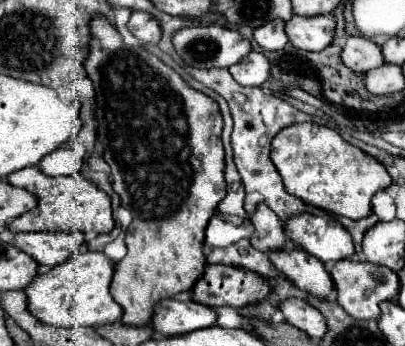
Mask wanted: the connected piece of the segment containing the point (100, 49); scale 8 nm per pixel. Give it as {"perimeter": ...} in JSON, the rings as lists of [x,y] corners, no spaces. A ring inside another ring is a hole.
{"perimeter":[[[94,16],[88,28],[90,48],[84,68],[96,90],[94,112],[100,114],[96,116],[98,140],[104,148],[104,160],[112,168],[112,188],[120,196],[122,206],[132,212],[132,224],[126,230],[128,254],[116,264],[112,296],[124,310],[122,322],[146,326],[158,300],[190,290],[204,272],[204,228],[220,200],[226,196],[226,162],[220,140],[222,114],[210,96],[188,86],[182,76],[166,66],[158,56],[142,46],[124,46],[120,32],[110,24],[110,20],[106,20],[106,16]]]}

